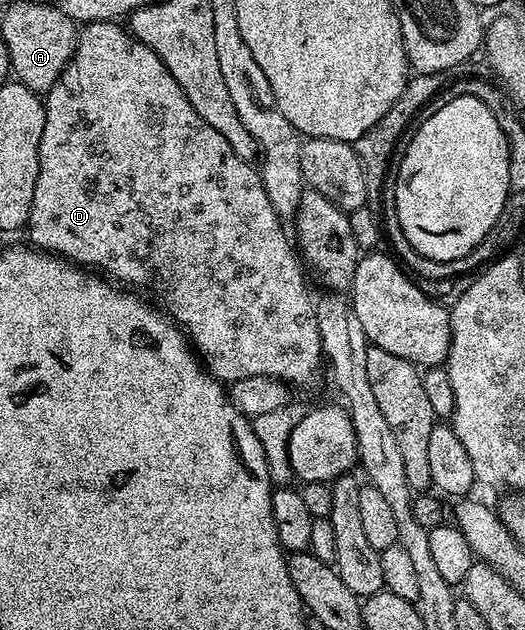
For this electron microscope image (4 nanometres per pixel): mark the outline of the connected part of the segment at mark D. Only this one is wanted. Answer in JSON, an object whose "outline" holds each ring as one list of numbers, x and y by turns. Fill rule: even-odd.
{"outline":[[94,20,78,31,77,51,55,86,44,93,43,103,45,121,43,138,39,138,39,178,35,182,35,198,31,198,31,214,27,225,28,243,43,252,58,255,62,260,96,270,130,289,146,288,147,291,154,292,161,299,160,307,189,337,201,363,216,380,232,382,239,378,270,376,290,386,311,383,316,378,317,371,323,368,323,353,315,300,314,297,309,297,309,288,301,273,303,264,299,259,298,249,290,233,288,236,281,225,284,224,282,216,275,210,275,206,271,206,271,198,267,198,260,171,250,161,239,158,235,150,231,150,227,138,219,134,219,130,213,129,210,124,203,122,203,118,199,118,199,110,191,106,187,94,183,94,183,86,175,82,171,70,167,70,159,54,155,54,151,46,133,36,124,23]]}

